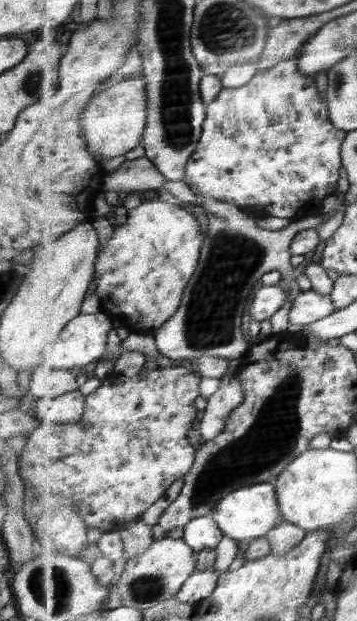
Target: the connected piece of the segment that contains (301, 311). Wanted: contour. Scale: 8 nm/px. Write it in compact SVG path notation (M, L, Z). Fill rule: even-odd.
M304 291L293 303L289 321L292 325L308 326L338 311L332 295L322 295L320 291Z

